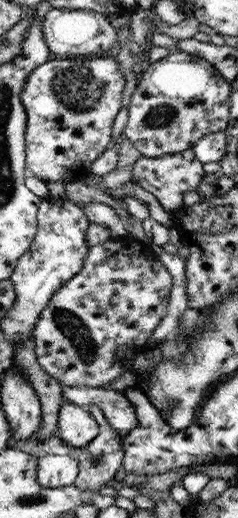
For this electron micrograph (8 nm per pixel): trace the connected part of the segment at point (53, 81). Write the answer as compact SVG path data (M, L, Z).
M108 55L99 58L81 57L63 60L54 57L46 64L31 71L21 91L21 104L27 114L25 130L25 147L27 147L27 169L43 182L81 181L90 176L93 162L105 152L117 113L121 111L125 79L116 59Z

